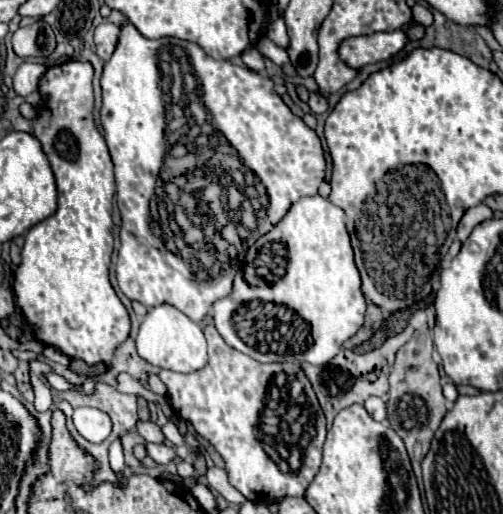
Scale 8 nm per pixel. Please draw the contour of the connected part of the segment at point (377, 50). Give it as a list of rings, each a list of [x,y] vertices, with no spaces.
[[[405,31],[351,37],[341,43],[339,55],[349,67],[359,69],[369,63],[389,61],[393,55],[397,55],[407,45],[407,41],[409,37]]]

